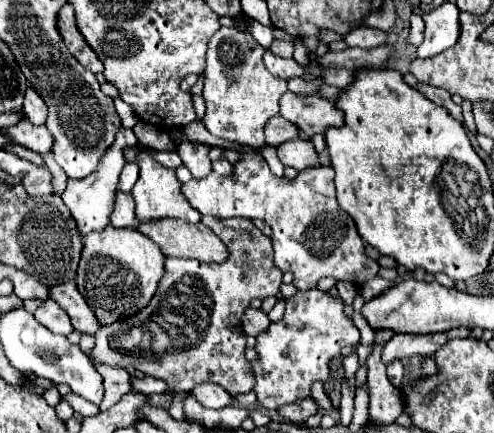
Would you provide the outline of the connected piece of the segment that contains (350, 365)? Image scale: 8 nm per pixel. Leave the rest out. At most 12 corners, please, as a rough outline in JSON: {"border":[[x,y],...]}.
{"border":[[357,353],[344,357],[342,364],[349,385],[355,387],[360,367]]}

